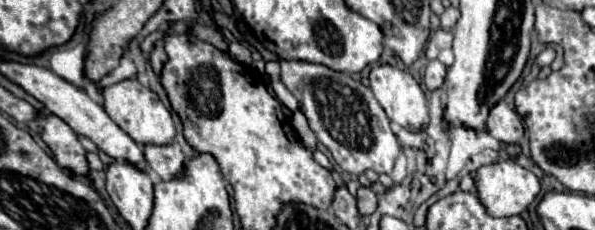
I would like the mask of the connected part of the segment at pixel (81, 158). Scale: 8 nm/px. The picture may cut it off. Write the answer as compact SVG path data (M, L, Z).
M47 114L42 122L41 137L53 150L59 166L71 168L77 174L87 174L89 166L85 160L85 150L77 134L55 114Z

